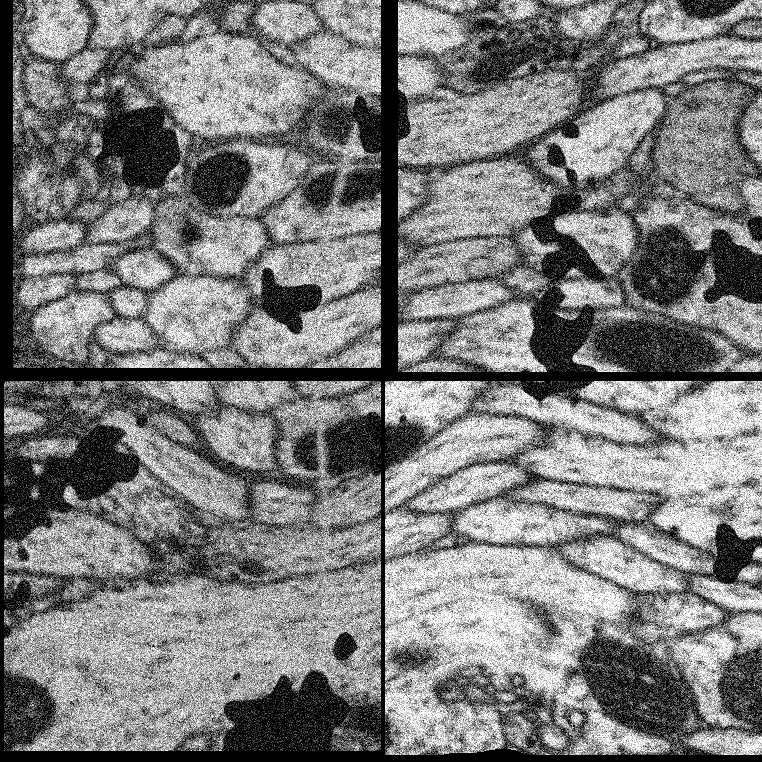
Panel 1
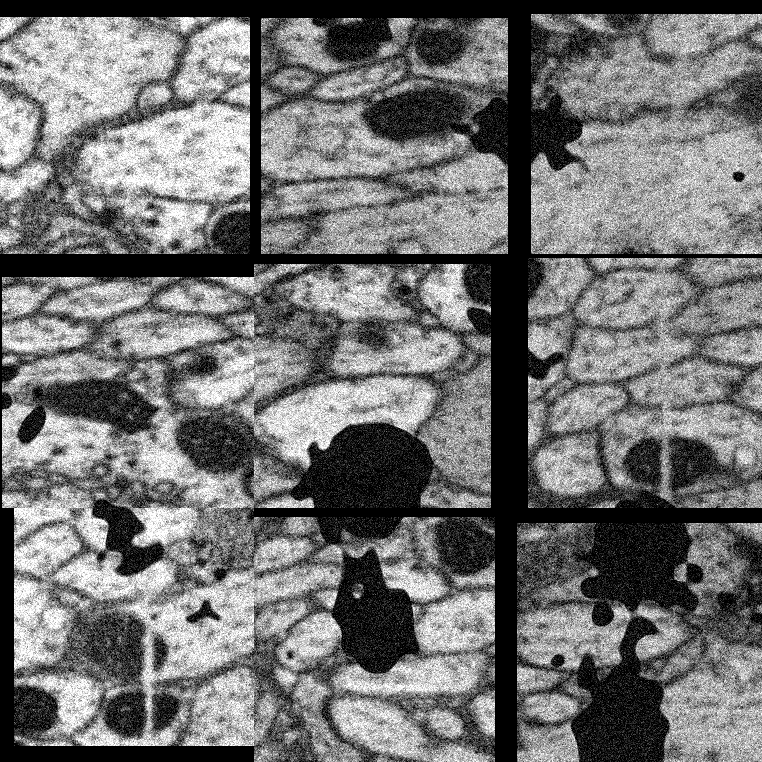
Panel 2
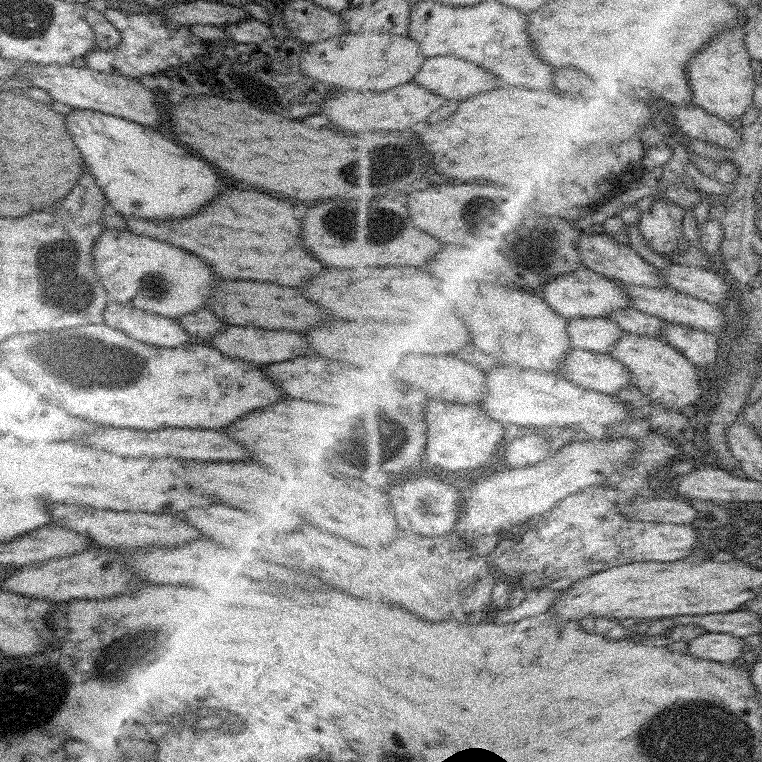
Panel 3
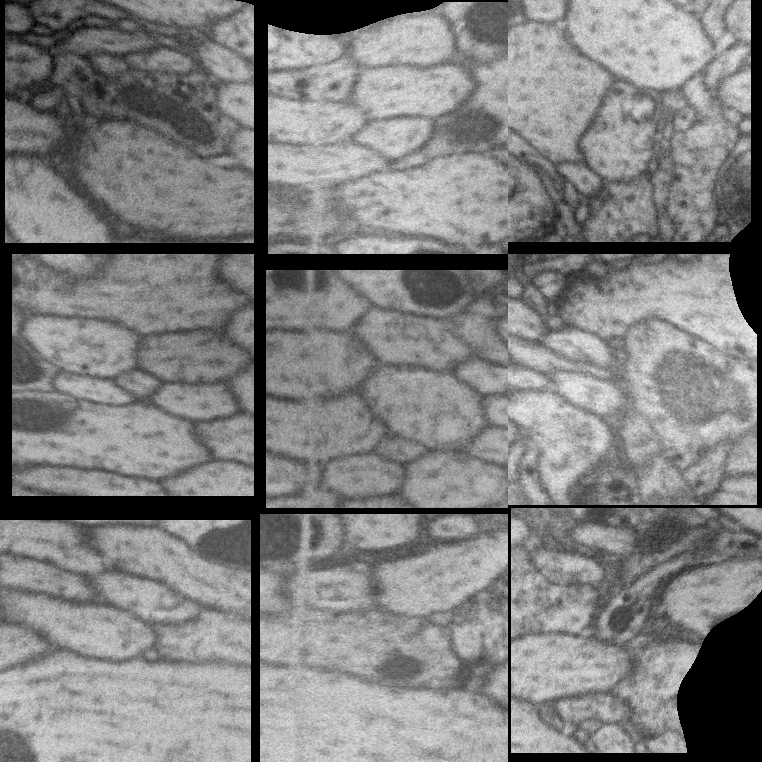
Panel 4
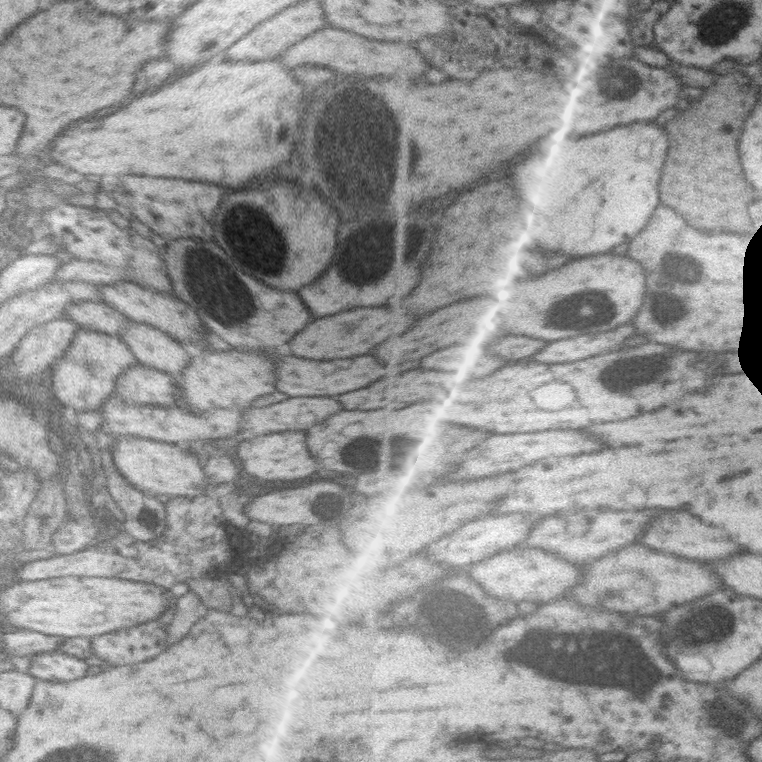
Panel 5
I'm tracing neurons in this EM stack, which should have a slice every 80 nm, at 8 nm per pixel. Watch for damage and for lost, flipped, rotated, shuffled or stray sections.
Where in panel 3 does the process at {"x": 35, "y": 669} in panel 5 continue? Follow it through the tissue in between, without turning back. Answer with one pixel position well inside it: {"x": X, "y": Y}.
{"x": 721, "y": 647}

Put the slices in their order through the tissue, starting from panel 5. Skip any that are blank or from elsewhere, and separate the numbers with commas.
5, 2, 3, 1, 4

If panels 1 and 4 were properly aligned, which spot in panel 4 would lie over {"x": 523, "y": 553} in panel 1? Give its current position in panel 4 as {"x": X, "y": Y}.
{"x": 98, "y": 666}

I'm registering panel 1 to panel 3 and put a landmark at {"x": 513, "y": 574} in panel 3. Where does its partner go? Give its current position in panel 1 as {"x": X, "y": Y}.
{"x": 175, "y": 535}

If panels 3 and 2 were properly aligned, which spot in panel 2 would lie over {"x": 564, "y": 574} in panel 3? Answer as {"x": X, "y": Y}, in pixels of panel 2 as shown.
{"x": 711, "y": 604}

